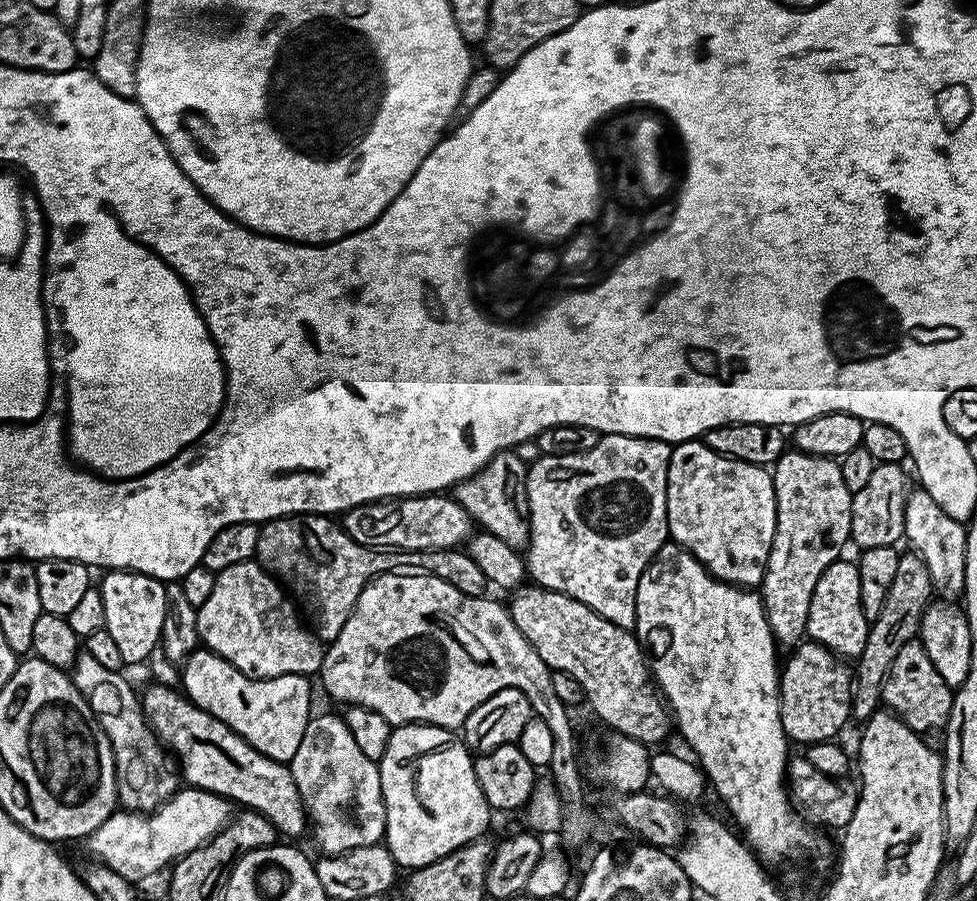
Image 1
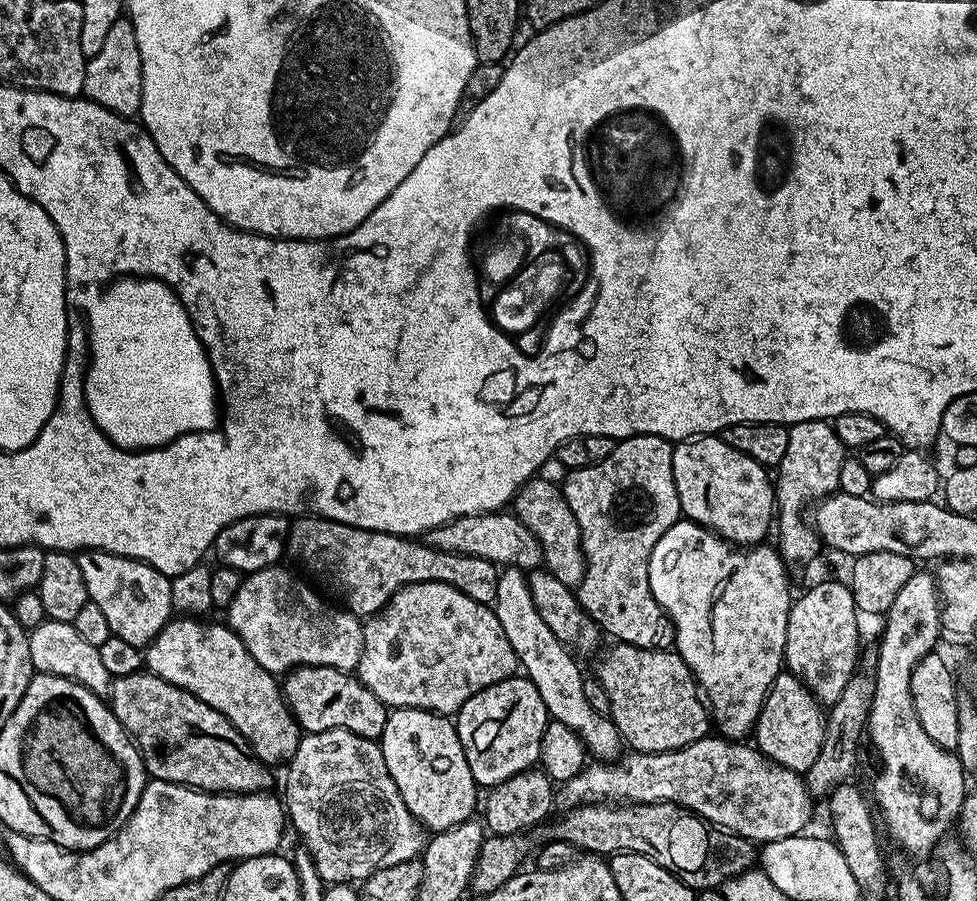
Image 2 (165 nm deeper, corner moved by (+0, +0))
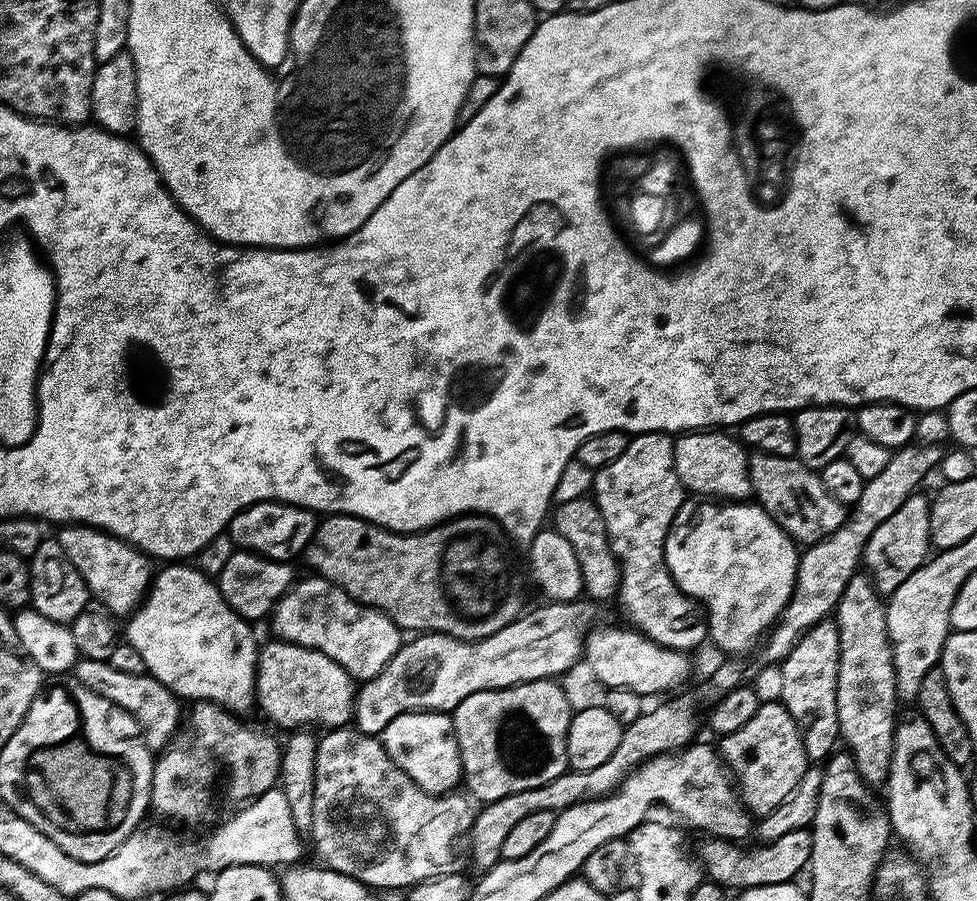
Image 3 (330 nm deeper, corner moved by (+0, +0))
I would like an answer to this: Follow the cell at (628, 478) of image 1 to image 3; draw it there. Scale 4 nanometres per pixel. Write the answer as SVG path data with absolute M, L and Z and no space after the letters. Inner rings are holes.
M641 432L633 435L629 439L626 450L618 458L614 458L614 462L610 462L610 466L602 466L595 469L592 477L591 495L596 501L598 510L602 514L602 522L606 526L606 534L608 541L612 547L612 552L616 555L616 560L620 563L620 591L618 593L618 601L620 600L620 608L628 615L628 620L633 629L637 632L643 632L645 636L650 637L654 642L658 642L658 646L666 646L670 650L678 650L679 652L695 653L694 650L703 640L709 639L708 635L708 617L703 608L697 606L694 601L681 588L676 585L674 578L670 574L670 570L666 566L666 558L664 557L664 547L666 546L666 538L668 531L672 528L672 523L676 521L676 515L680 513L680 508L686 503L686 489L680 485L680 479L676 473L674 466L674 440L671 435L663 432Z

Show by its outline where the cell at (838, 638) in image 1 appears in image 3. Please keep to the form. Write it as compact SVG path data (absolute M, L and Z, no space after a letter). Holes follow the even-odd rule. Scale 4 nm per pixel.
M827 618L817 622L790 650L790 654L779 665L780 703L790 710L790 718L802 734L804 749L809 761L824 762L837 751L840 740L838 726L838 626L835 619Z

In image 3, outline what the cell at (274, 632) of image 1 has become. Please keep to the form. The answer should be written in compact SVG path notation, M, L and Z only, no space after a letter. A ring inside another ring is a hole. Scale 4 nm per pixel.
M308 574L305 580L297 579L283 598L276 603L272 610L270 623L277 637L291 644L297 644L303 648L313 648L326 658L334 658L342 670L346 670L357 681L372 680L394 658L394 654L402 643L401 629L384 612L372 608L368 604L359 604L350 594L346 594L336 584L315 574Z

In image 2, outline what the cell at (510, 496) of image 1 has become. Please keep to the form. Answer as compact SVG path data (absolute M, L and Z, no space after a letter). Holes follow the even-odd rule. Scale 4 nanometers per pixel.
M533 478L516 493L514 515L538 538L540 548L544 551L543 567L558 578L558 582L567 588L575 589L584 577L584 551L580 545L578 518L566 502L561 485L551 484L539 478Z

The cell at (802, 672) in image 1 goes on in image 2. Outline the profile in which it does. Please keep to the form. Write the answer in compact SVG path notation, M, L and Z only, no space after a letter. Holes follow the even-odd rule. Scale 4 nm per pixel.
M782 670L774 678L766 694L766 702L756 719L755 747L759 748L768 760L773 760L786 770L806 773L810 766L814 766L818 750L822 750L825 719L825 709L816 699L816 695L795 674Z

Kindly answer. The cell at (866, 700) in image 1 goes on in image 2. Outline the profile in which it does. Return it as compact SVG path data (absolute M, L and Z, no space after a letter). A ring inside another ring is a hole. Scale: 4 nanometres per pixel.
M865 651L862 664L863 667L853 672L850 682L846 682L846 690L842 690L842 698L838 698L838 702L834 702L827 709L822 750L818 750L818 758L814 766L810 766L810 770L803 773L804 784L813 798L826 798L838 786L849 783L853 779L852 771L860 760L860 743L865 743L868 715L874 702L875 651ZM864 664L868 668L864 668Z

